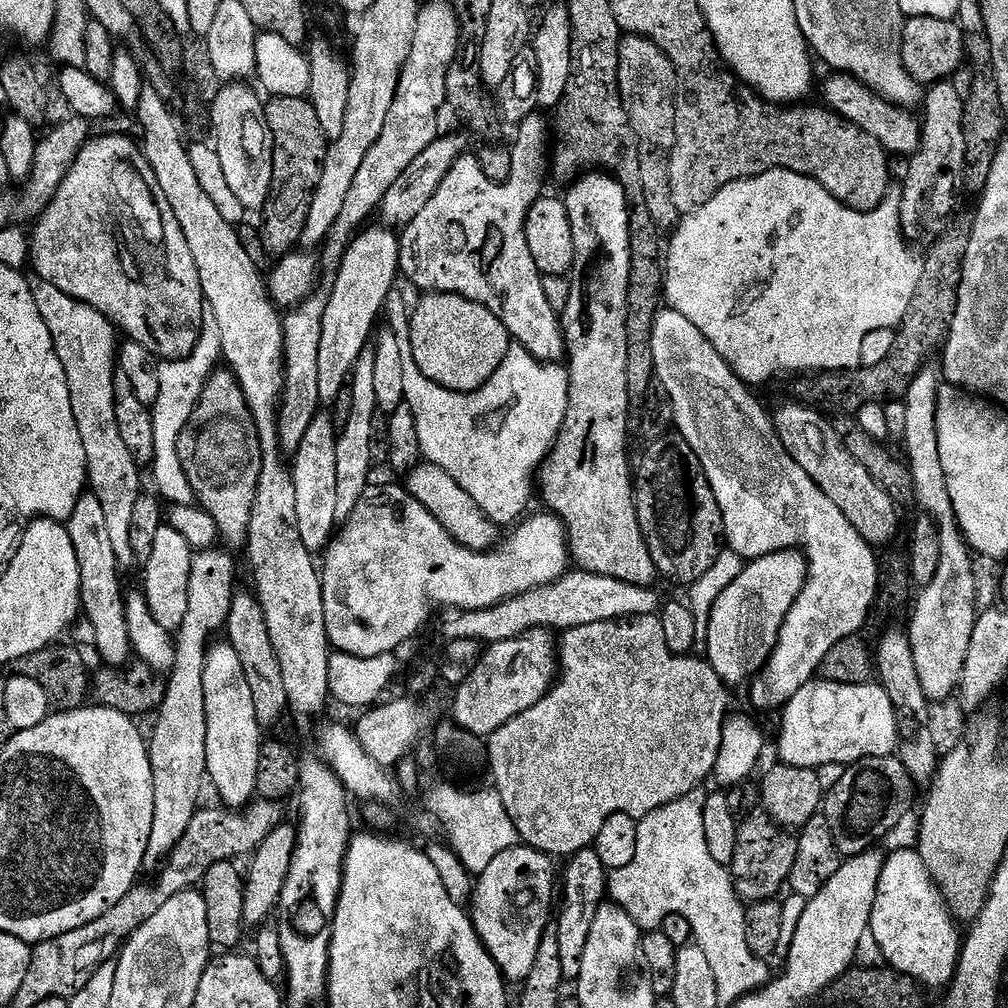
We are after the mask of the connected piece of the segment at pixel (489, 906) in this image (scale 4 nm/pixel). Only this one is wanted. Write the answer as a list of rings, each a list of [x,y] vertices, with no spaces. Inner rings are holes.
[[[517,846],[502,850],[502,854],[498,854],[498,858],[494,858],[494,862],[479,873],[477,880],[480,881],[472,892],[472,924],[484,943],[484,949],[500,967],[505,981],[523,982],[527,978],[534,966],[544,932],[550,927],[554,901],[558,896],[558,868],[552,864],[555,864],[553,857],[545,852]]]

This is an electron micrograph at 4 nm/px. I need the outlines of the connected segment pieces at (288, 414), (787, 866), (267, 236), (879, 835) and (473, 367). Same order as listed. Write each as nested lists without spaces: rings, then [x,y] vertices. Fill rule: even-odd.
[[[316,290],[283,317],[284,321],[284,395],[280,397],[280,446],[294,454],[302,437],[310,430],[321,405],[318,394],[318,342],[322,340],[322,314],[326,314],[328,292]]]
[[[763,810],[751,812],[739,821],[734,858],[730,865],[736,893],[745,902],[773,899],[777,895],[776,891],[787,885],[790,870],[794,870],[794,858],[797,856],[798,842],[789,829],[773,822]]]
[[[303,96],[271,97],[265,103],[264,117],[268,133],[272,135],[272,185],[268,201],[264,203],[264,221],[259,221],[258,227],[269,257],[281,258],[297,251],[303,241],[304,223],[310,214],[310,202],[314,202],[314,190],[318,190],[318,178],[322,178],[330,141],[324,137],[314,106]]]
[[[899,755],[866,756],[847,765],[842,782],[826,792],[822,815],[834,830],[834,842],[841,857],[857,856],[875,849],[887,832],[892,832],[912,808],[914,781]]]
[[[429,292],[419,297],[421,300],[414,304],[410,312],[412,325],[410,326],[410,346],[414,346],[414,362],[418,362],[418,370],[422,370],[422,374],[426,374],[426,378],[430,378],[430,382],[434,382],[438,386],[442,386],[451,392],[476,392],[486,382],[490,382],[490,378],[494,374],[494,370],[498,370],[498,366],[502,366],[502,358],[506,358],[506,350],[513,344],[513,339],[509,336],[504,323],[492,313],[486,306],[482,306],[478,302],[474,302],[470,298],[462,298],[458,294],[450,294],[449,292]]]

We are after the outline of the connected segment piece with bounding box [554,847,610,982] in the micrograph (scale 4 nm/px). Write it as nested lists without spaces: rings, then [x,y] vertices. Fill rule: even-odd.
[[[595,847],[575,852],[567,857],[565,864],[568,865],[562,868],[562,899],[558,904],[554,927],[558,930],[558,958],[562,958],[562,974],[565,981],[575,982],[582,970],[582,953],[586,951],[594,914],[606,900],[610,873],[602,866],[602,858],[598,858]]]

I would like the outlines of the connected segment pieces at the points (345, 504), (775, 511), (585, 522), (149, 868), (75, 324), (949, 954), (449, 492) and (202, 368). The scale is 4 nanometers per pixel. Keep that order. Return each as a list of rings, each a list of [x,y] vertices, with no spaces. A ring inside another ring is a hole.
[[[366,350],[358,358],[355,368],[350,377],[350,401],[352,408],[346,414],[348,420],[339,429],[336,441],[338,442],[338,458],[336,468],[338,470],[338,507],[336,507],[337,521],[343,522],[350,518],[354,506],[362,498],[362,494],[370,487],[368,475],[372,472],[374,461],[370,454],[370,442],[372,441],[372,431],[374,422],[378,416],[376,399],[374,398],[374,370],[376,369],[376,353]]]
[[[669,307],[657,311],[656,320],[652,324],[650,350],[654,354],[654,366],[656,367],[655,379],[658,381],[658,384],[664,387],[665,394],[663,395],[673,406],[675,431],[687,442],[690,446],[690,450],[694,450],[698,462],[702,462],[702,470],[706,474],[706,478],[714,490],[714,498],[722,510],[724,539],[727,547],[731,549],[731,551],[737,552],[740,559],[745,562],[757,560],[766,554],[796,549],[802,550],[808,560],[808,577],[804,583],[802,594],[798,594],[798,602],[794,602],[790,614],[786,614],[786,622],[778,634],[778,642],[774,646],[772,657],[769,658],[767,664],[764,665],[763,673],[757,675],[750,684],[750,687],[752,687],[752,704],[754,707],[764,708],[767,704],[783,706],[788,703],[790,697],[794,694],[798,694],[798,690],[802,690],[802,686],[806,686],[810,683],[817,673],[819,673],[822,658],[826,658],[826,654],[830,654],[830,649],[834,646],[838,646],[838,642],[842,638],[857,635],[857,633],[861,631],[859,628],[867,622],[868,615],[872,612],[872,603],[876,604],[878,600],[881,573],[878,556],[872,553],[875,552],[873,545],[866,543],[862,538],[862,534],[858,534],[858,530],[854,530],[854,526],[850,526],[850,522],[846,522],[846,514],[842,514],[842,510],[838,510],[838,506],[834,506],[834,502],[830,502],[830,498],[826,498],[826,494],[822,494],[822,490],[818,490],[814,478],[810,478],[810,474],[806,474],[806,470],[802,470],[802,466],[798,466],[798,462],[794,462],[794,458],[790,458],[790,454],[784,449],[782,442],[778,438],[773,417],[769,412],[767,414],[763,406],[752,397],[753,389],[749,387],[749,385],[743,384],[743,382],[736,377],[732,367],[722,358],[722,354],[718,354],[718,350],[714,350],[714,346],[710,346],[706,334],[702,334],[702,330],[698,330],[698,326],[694,326],[694,322],[690,322],[690,318],[682,318],[682,314],[678,314],[673,308]]]
[[[592,170],[581,175],[571,185],[568,196],[563,197],[564,205],[570,218],[570,226],[574,234],[574,262],[570,279],[570,302],[566,302],[566,310],[562,314],[564,329],[564,351],[566,353],[566,367],[568,369],[568,409],[562,430],[556,439],[556,447],[540,466],[538,473],[538,496],[544,499],[549,513],[559,516],[564,524],[564,531],[568,538],[568,550],[577,569],[602,574],[606,578],[618,578],[618,582],[630,582],[634,586],[651,588],[658,580],[658,573],[654,566],[654,558],[650,558],[650,550],[644,541],[640,523],[636,517],[636,502],[634,499],[634,472],[628,468],[628,379],[626,378],[626,362],[628,361],[628,287],[630,286],[630,230],[628,229],[629,206],[624,196],[624,188],[619,180],[611,174],[600,170]]]
[[[200,550],[193,555],[188,583],[188,601],[184,625],[175,633],[176,658],[166,680],[164,702],[155,713],[153,732],[147,741],[148,757],[154,774],[154,826],[150,826],[150,842],[144,855],[143,871],[155,873],[167,861],[168,855],[182,842],[182,834],[190,827],[194,814],[201,807],[200,791],[206,788],[206,694],[202,690],[202,674],[206,670],[208,650],[215,632],[223,633],[228,623],[236,584],[236,564],[228,552]]]
[[[39,278],[33,279],[31,285],[38,314],[42,314],[42,322],[46,322],[46,330],[50,330],[54,338],[54,350],[62,362],[62,370],[66,370],[66,382],[70,386],[70,406],[74,406],[74,422],[78,422],[78,434],[82,434],[82,446],[86,449],[90,491],[98,498],[98,502],[102,502],[116,563],[121,569],[127,570],[131,564],[137,563],[134,546],[130,546],[130,517],[134,514],[134,502],[138,502],[142,494],[142,468],[137,464],[134,454],[130,454],[126,442],[122,442],[122,430],[118,430],[118,418],[114,418],[114,378],[118,371],[117,329],[105,316],[98,314],[98,310],[62,294],[58,286],[50,286],[50,282]]]
[[[904,848],[897,854],[896,860],[892,858],[885,859],[884,869],[882,874],[878,878],[878,890],[876,891],[876,897],[874,898],[874,906],[872,907],[872,923],[870,925],[870,940],[880,947],[880,952],[885,956],[887,967],[894,968],[896,971],[906,974],[910,978],[914,978],[925,989],[931,990],[931,988],[940,988],[939,990],[947,989],[951,984],[954,974],[956,973],[956,963],[960,957],[960,946],[962,943],[962,934],[956,930],[958,929],[957,921],[952,919],[952,913],[948,910],[948,905],[944,902],[944,896],[937,888],[936,883],[932,880],[932,875],[926,870],[926,862],[922,862],[919,851],[913,850],[912,852],[908,848]]]
[[[423,461],[407,473],[405,480],[407,481],[404,482],[404,486],[411,496],[421,502],[422,506],[425,506],[426,510],[442,523],[447,533],[464,548],[483,552],[497,545],[500,538],[499,527],[488,516],[485,516],[474,502],[474,498],[466,494],[446,470],[428,461]]]
[[[208,314],[204,317],[204,328],[196,343],[196,349],[181,360],[165,360],[158,370],[158,398],[151,405],[154,422],[154,458],[150,465],[152,476],[156,479],[155,491],[169,505],[192,504],[194,497],[192,487],[182,470],[182,462],[178,458],[176,443],[194,410],[200,401],[212,373],[217,371],[222,360],[222,342],[218,334],[218,322]],[[217,363],[217,364],[216,364]],[[168,499],[168,500],[167,500]]]

